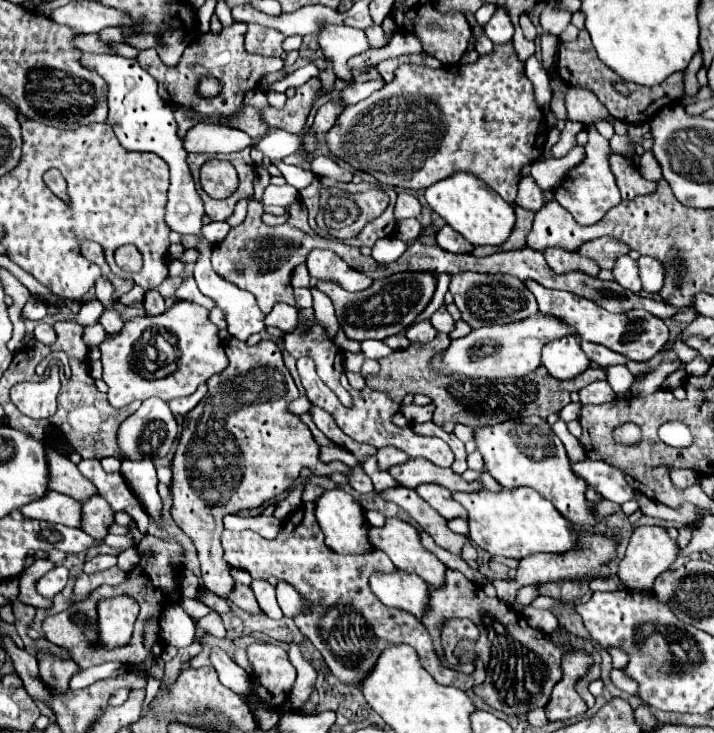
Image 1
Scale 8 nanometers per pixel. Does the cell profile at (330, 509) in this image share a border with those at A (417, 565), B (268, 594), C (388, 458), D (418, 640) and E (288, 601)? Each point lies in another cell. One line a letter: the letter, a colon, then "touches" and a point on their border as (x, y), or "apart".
A: touches (370, 539)
B: apart
C: apart
D: touches (326, 543)
E: apart

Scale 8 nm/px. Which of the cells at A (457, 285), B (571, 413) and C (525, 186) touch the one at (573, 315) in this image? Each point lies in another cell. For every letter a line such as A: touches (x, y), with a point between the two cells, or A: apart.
A: touches (532, 294)
B: apart
C: apart

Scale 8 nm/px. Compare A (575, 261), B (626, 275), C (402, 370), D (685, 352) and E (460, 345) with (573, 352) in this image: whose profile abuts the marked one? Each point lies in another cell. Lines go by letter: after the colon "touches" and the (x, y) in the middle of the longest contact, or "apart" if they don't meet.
A: apart
B: apart
C: touches (562, 380)
D: apart
E: touches (555, 340)

